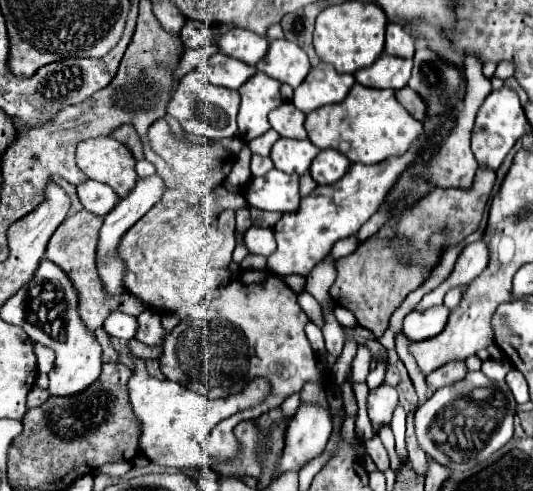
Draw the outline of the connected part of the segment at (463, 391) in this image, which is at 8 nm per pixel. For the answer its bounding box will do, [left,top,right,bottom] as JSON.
[416,371,516,471]

